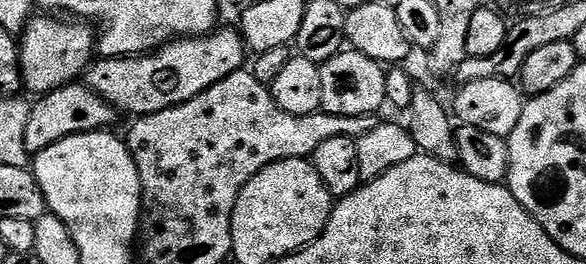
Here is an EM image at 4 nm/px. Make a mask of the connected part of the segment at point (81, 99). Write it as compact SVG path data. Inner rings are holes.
M86 83L66 84L63 88L54 88L38 97L39 101L31 104L29 126L25 126L25 146L28 153L34 154L53 146L53 142L61 142L61 138L69 138L73 134L101 132L112 127L117 109L96 95Z

